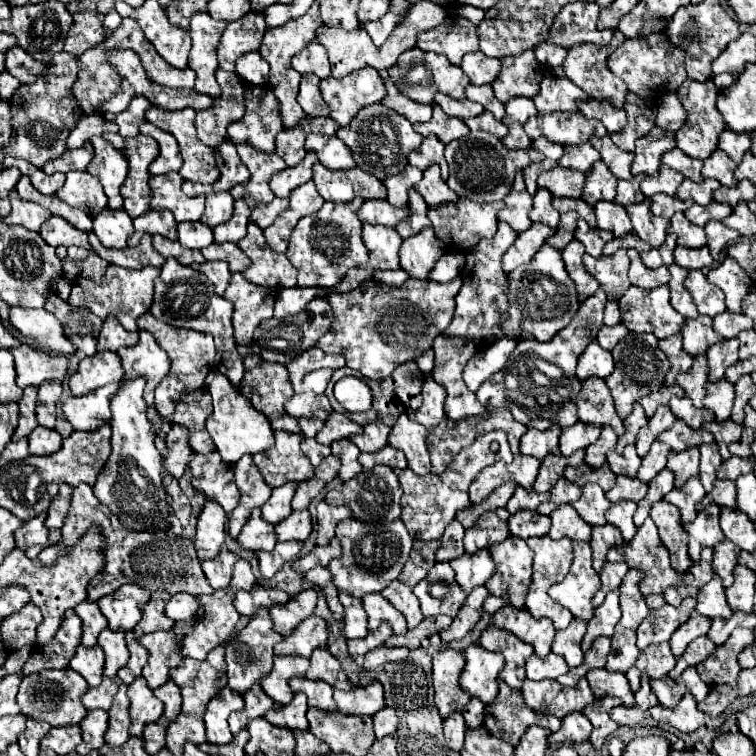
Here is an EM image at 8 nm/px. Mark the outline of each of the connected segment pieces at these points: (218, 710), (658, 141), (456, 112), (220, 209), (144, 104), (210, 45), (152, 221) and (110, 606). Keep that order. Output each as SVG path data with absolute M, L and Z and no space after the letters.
M229 687L221 689L221 693L209 701L205 711L205 727L207 727L207 741L215 745L227 745L233 735L227 725L227 717L233 711L243 709L243 697L239 693L233 693Z
M655 127L635 145L635 161L631 165L633 175L651 175L657 177L661 155L675 149L675 133Z
M437 93L435 97L435 103L441 105L441 109L445 113L449 113L449 117L457 117L457 119L469 119L469 117L477 117L483 113L483 107L469 101L469 99L453 99L453 97L445 97L441 93Z
M229 191L209 193L205 213L203 213L201 221L209 227L215 227L215 225L221 225L221 223L229 221L231 213L233 213L233 197L231 197Z
M133 97L129 107L121 113L105 113L105 117L119 127L121 137L137 137L139 135L139 125L145 121L145 111L151 107L151 103L145 97Z
M197 13L191 17L191 53L189 53L189 67L197 73L195 89L197 93L205 93L209 97L221 95L221 89L215 81L215 71L219 69L217 63L217 45L221 33L225 31L227 21L217 21L209 13Z
M155 209L155 211L149 211L141 217L137 217L133 221L135 225L135 233L129 237L129 247L137 247L137 243L141 241L141 237L145 233L149 235L163 235L167 239L177 239L177 221L173 217L173 213L169 211L161 211L161 209Z
M121 585L117 593L101 597L99 609L109 621L109 629L131 631L141 619L139 605L147 603L151 593L139 585Z

